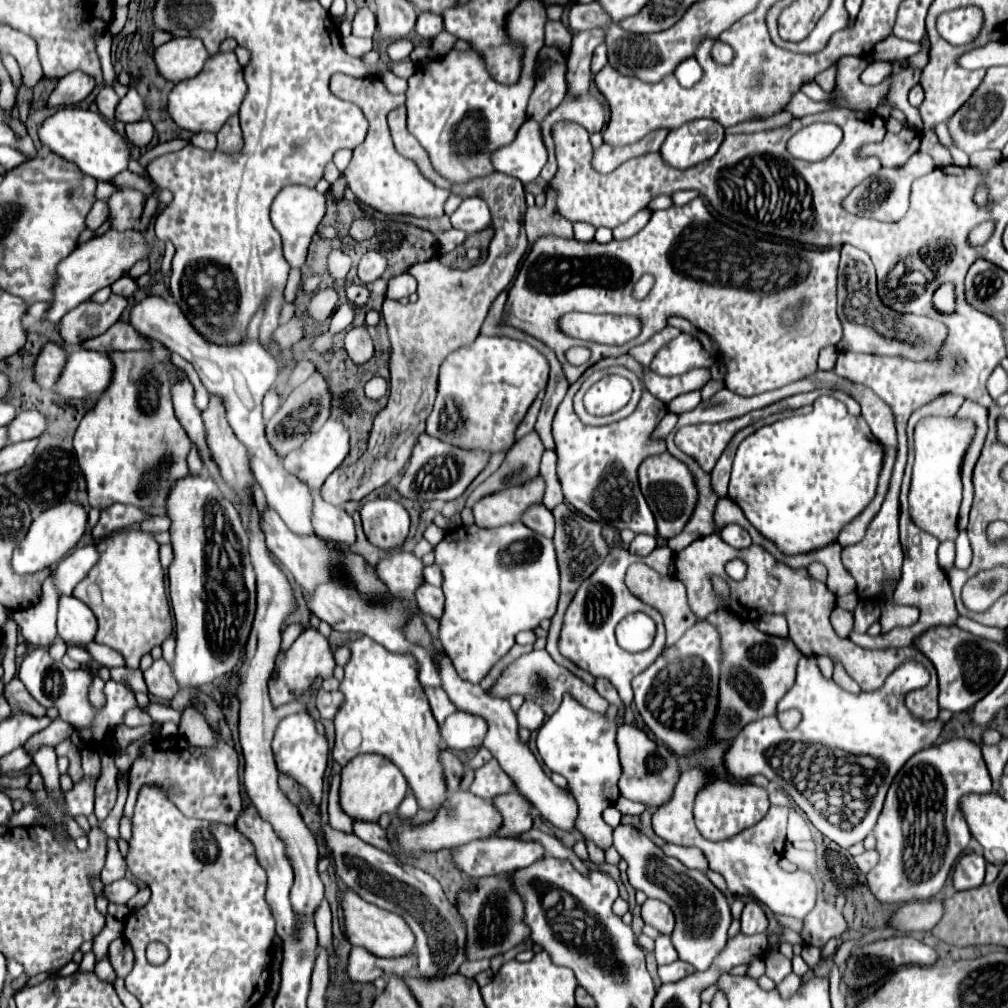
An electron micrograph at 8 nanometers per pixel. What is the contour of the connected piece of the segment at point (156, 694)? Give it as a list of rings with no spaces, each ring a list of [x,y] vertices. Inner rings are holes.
[[[162,657],[156,659],[150,669],[144,671],[144,681],[148,685],[148,693],[152,695],[152,699],[156,699],[160,703],[170,703],[178,691],[170,665]]]

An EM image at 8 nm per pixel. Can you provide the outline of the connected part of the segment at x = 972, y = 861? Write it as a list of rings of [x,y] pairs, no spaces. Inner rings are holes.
[[[966,853],[960,857],[954,869],[954,889],[956,891],[966,891],[966,889],[976,889],[978,885],[984,883],[984,867],[986,859],[978,853]]]

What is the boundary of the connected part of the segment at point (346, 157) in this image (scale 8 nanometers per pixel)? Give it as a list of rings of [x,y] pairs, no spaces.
[[[340,149],[334,154],[333,162],[341,173],[344,173],[352,157],[352,151]]]

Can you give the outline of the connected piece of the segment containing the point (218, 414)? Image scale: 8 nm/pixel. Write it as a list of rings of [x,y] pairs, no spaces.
[[[210,397],[210,405],[206,411],[202,411],[202,417],[212,459],[218,463],[226,483],[236,489],[252,485],[252,471],[248,465],[246,449],[228,425],[222,401],[218,397]]]

